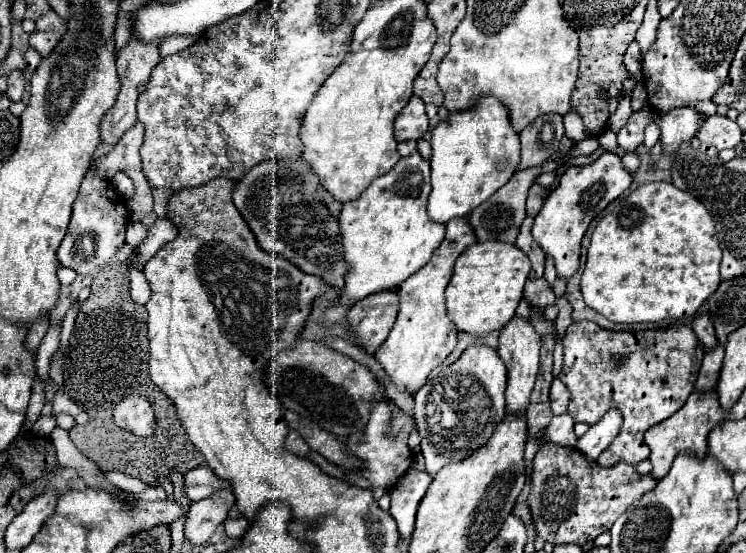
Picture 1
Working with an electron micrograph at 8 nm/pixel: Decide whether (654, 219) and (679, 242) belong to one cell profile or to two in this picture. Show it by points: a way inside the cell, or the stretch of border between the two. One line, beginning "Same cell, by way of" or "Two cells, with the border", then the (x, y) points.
Same cell, by way of (665, 229)

